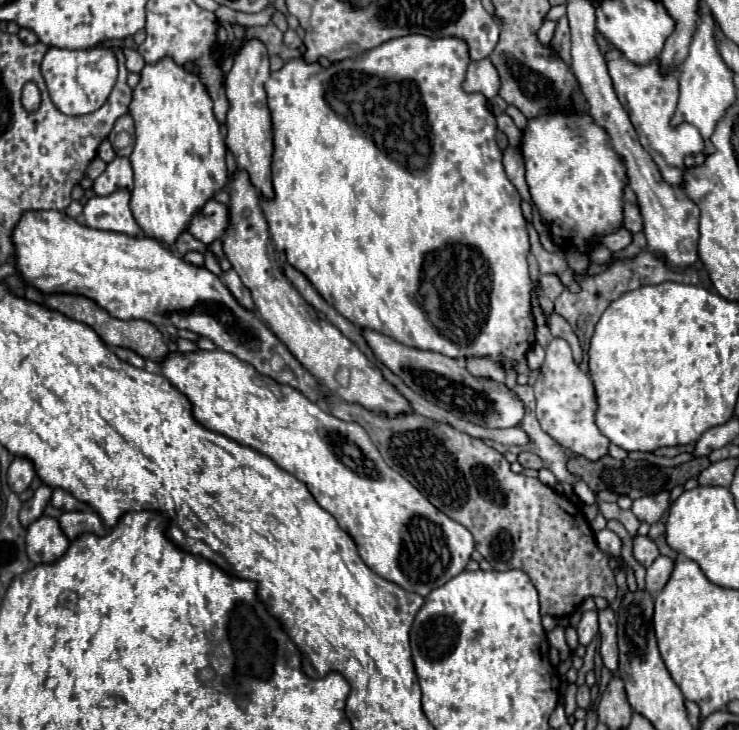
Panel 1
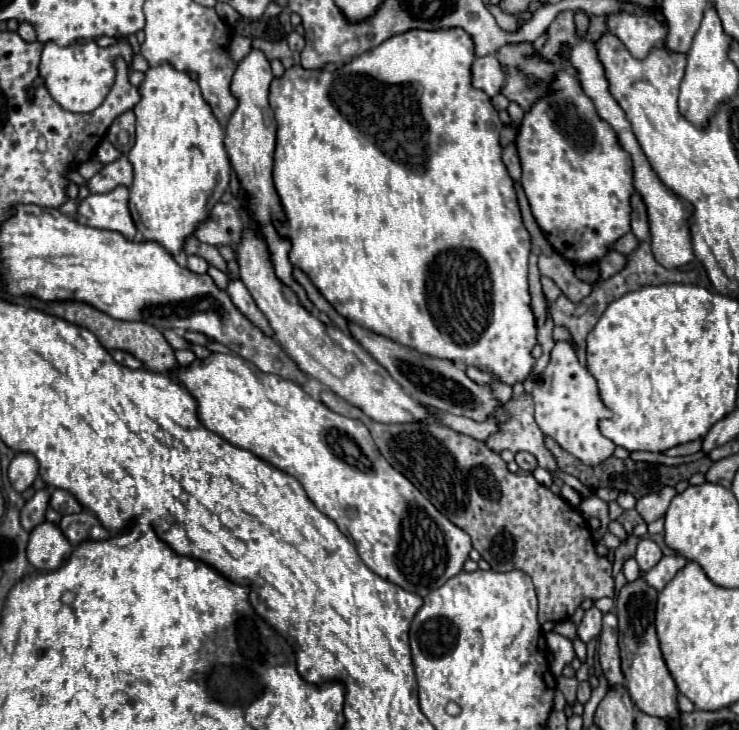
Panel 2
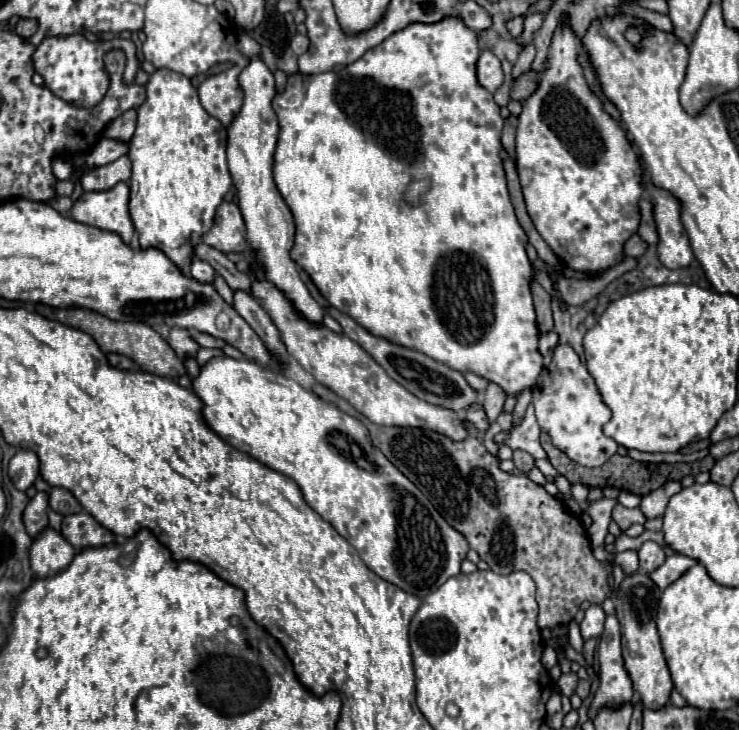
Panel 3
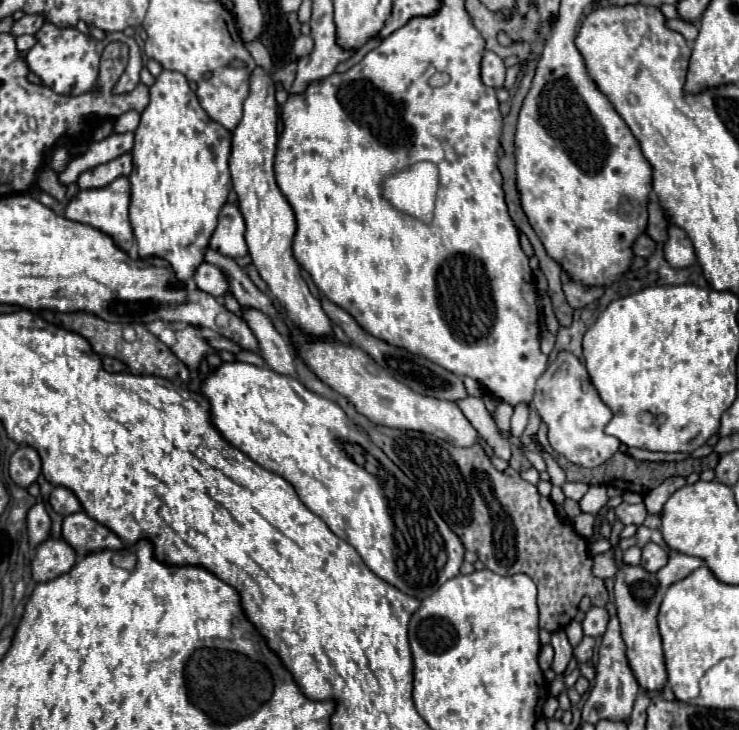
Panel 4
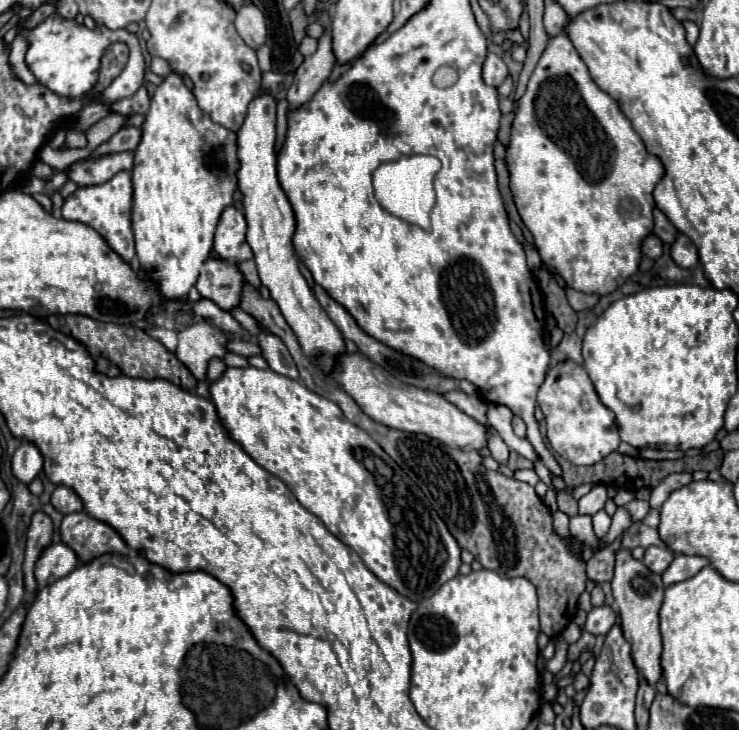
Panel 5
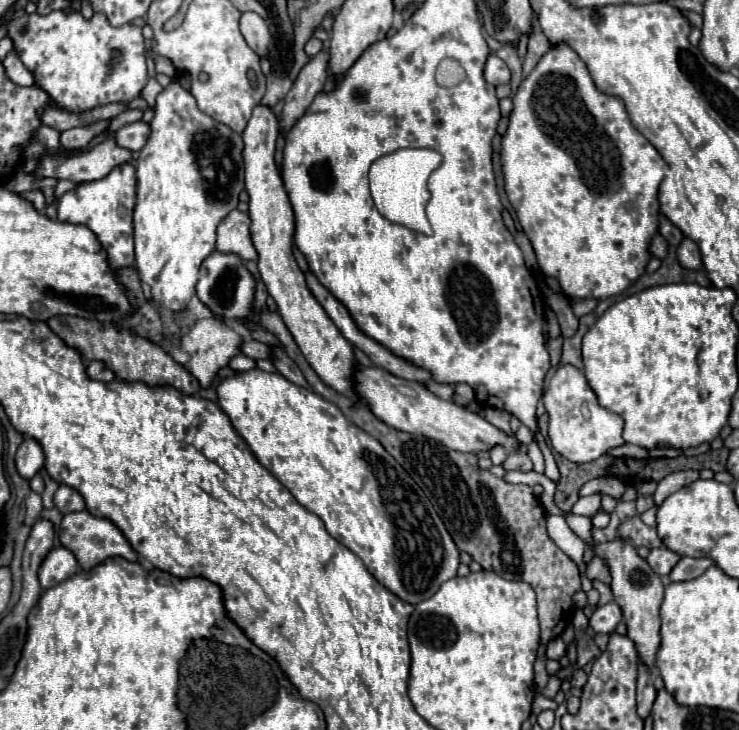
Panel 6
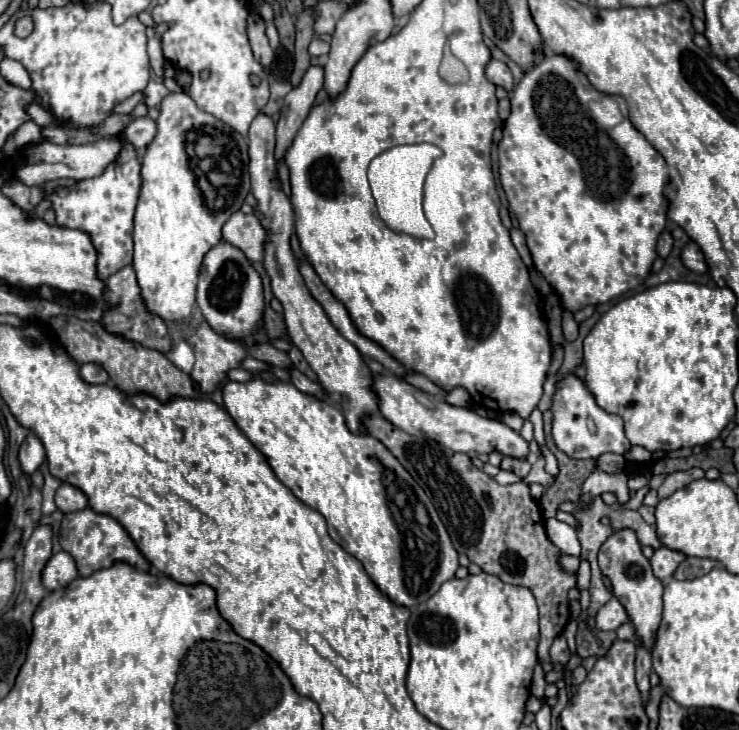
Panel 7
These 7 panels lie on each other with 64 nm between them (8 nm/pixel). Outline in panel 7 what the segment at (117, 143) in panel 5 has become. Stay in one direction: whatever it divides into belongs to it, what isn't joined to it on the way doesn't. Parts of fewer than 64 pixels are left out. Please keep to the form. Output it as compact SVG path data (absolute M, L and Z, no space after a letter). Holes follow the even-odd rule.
M148 116L136 118L130 126L126 126L122 130L122 136L126 142L132 142L136 148L148 146L156 136L156 120L148 118Z

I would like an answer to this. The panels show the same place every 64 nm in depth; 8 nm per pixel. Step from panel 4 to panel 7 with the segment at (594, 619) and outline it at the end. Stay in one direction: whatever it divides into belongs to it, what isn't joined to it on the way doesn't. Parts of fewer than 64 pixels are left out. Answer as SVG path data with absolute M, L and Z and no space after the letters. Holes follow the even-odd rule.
M612 596L608 600L608 604L604 604L604 608L600 608L598 616L596 616L596 628L598 630L616 630L620 624L628 622L628 614L626 608Z

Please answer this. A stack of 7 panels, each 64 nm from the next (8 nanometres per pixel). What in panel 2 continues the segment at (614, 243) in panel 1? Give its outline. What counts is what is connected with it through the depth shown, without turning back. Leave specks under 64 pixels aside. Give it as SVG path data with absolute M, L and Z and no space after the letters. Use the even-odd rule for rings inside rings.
M630 232L628 236L622 236L616 244L614 244L614 250L618 250L618 252L622 252L622 254L632 254L634 250L638 248L638 238Z

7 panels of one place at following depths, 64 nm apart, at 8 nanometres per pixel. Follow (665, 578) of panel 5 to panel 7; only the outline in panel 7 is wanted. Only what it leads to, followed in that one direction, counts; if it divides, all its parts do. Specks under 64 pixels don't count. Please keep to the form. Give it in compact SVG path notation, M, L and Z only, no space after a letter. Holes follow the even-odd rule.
M686 558L680 568L676 570L674 578L678 580L690 580L690 578L698 578L708 574L714 566L720 566L718 560L710 560L710 558Z

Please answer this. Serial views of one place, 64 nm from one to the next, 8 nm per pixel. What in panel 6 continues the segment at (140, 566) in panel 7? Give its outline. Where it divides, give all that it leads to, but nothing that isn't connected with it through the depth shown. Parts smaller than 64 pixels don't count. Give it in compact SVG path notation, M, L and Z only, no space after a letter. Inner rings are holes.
M88 510L72 512L62 518L60 542L64 548L68 548L76 556L76 560L84 572L92 570L94 566L102 564L106 558L114 558L114 556L122 556L130 562L138 560L138 554L134 552L134 548L130 546L130 542L126 540L126 536L120 532L120 528L116 524L106 518L98 518L98 516L90 514Z

